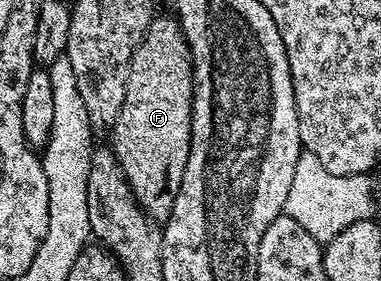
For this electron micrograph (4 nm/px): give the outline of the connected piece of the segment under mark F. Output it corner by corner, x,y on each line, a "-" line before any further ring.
154,16
129,60
123,107
111,126
113,149
121,160
120,172
137,204
157,223
169,220
191,147
193,62
184,42
176,16

